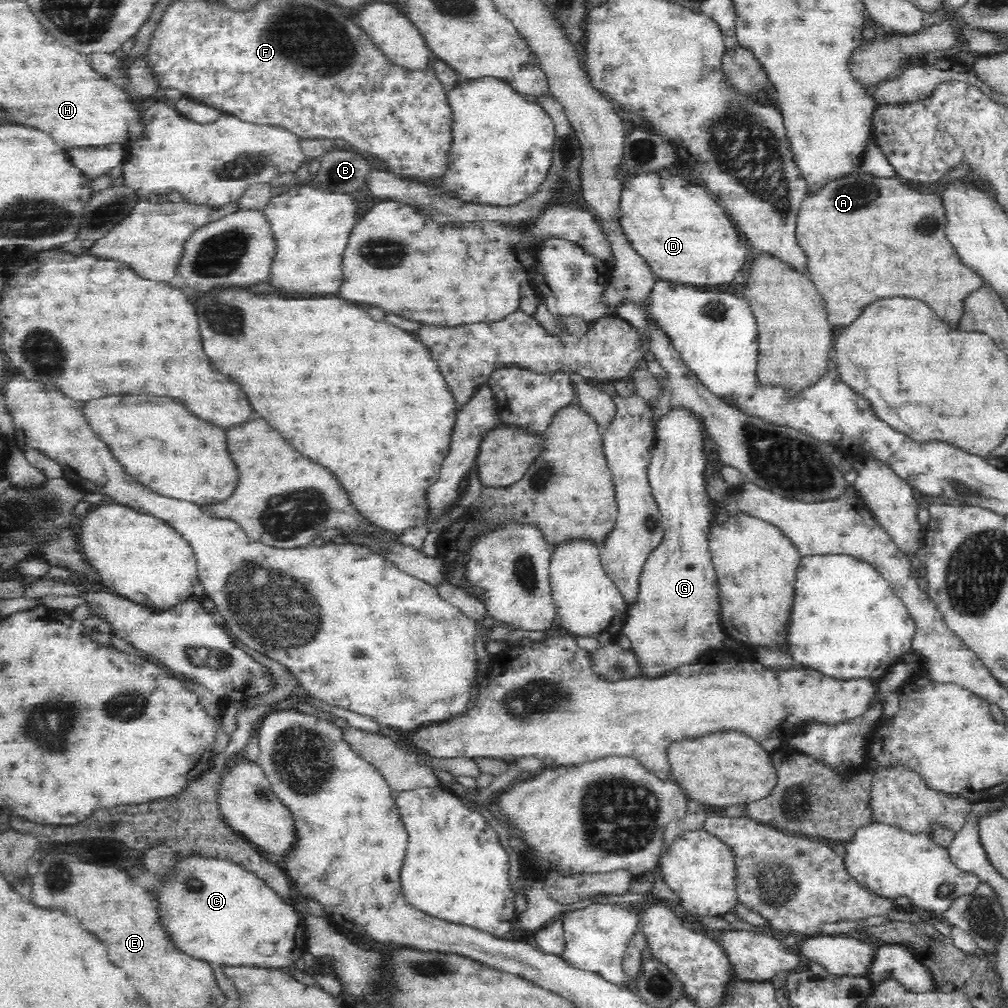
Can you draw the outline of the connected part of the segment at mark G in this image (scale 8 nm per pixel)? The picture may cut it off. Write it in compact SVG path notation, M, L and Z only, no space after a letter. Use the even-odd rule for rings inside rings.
M672 410L668 414L661 416L655 425L656 441L651 452L651 459L648 465L649 481L652 487L652 494L656 499L659 511L662 515L661 523L664 527L664 538L660 542L660 546L652 551L648 557L646 564L640 576L640 586L638 592L638 600L632 604L631 608L627 608L628 616L624 621L624 628L621 628L622 634L626 635L631 641L631 651L636 655L637 660L637 676L645 677L646 679L659 679L666 676L671 670L685 664L698 663L700 658L705 657L709 651L722 647L727 634L723 631L720 616L720 603L719 603L719 584L717 583L717 576L714 565L711 561L711 554L708 544L708 531L711 525L711 508L708 508L710 497L706 493L706 483L704 481L704 470L706 465L706 454L703 447L703 431L702 424L696 416L691 412L684 410Z

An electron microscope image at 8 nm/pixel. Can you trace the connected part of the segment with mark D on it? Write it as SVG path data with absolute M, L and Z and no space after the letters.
M664 170L625 179L620 193L620 212L617 216L621 232L659 279L681 282L688 286L720 286L726 282L734 284L734 276L743 268L748 252L746 246L740 240L732 221L728 220L724 210L716 204L716 197L708 194L706 188L690 184L689 179L684 176L686 175L671 174Z

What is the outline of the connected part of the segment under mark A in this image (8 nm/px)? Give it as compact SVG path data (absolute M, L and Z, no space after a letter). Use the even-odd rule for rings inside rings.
M862 168L853 170L847 175L841 176L825 182L816 192L808 192L802 201L800 206L800 212L798 212L797 224L796 224L796 241L798 246L804 250L806 254L806 272L810 280L816 284L818 292L822 295L825 302L825 311L827 314L828 322L832 326L848 326L852 324L856 317L862 312L862 309L866 304L874 302L876 298L888 298L888 296L908 296L908 298L918 298L922 302L926 302L936 316L940 316L942 320L946 320L950 324L950 328L956 328L959 324L961 314L963 313L963 300L971 292L974 292L977 288L980 288L984 284L983 278L976 272L973 272L968 266L964 266L960 262L960 258L956 256L956 252L952 252L952 246L948 244L946 240L946 234L944 234L944 224L946 224L946 216L944 206L942 205L942 199L938 194L925 194L906 186L899 177L895 178L878 178L878 176L872 176L868 174L868 171L864 172ZM920 270L926 270L926 276L920 276Z

